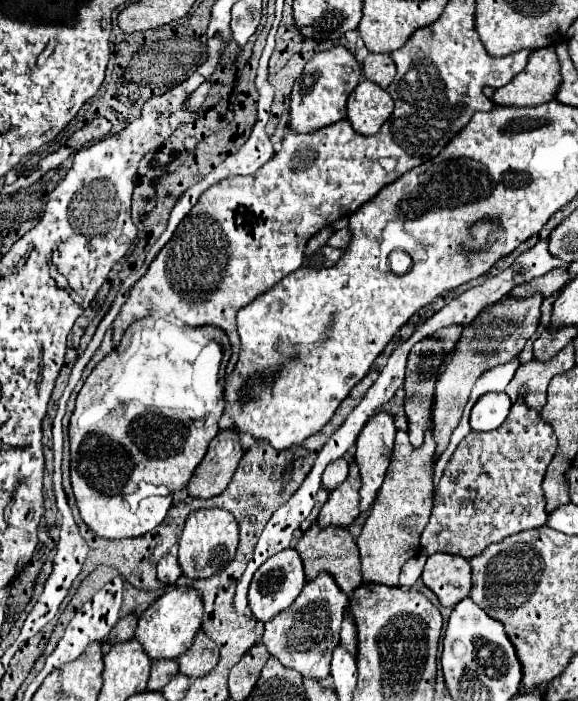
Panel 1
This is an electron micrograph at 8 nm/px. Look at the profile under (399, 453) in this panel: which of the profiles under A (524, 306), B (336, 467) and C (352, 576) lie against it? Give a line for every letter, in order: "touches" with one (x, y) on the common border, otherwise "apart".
A: touches (434, 444)
B: apart
C: touches (359, 559)

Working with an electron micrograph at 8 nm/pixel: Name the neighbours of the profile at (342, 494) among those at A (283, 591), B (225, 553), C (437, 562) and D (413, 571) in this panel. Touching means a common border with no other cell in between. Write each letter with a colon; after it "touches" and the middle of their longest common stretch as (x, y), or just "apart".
A: apart
B: apart
C: apart
D: apart

